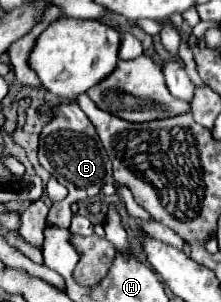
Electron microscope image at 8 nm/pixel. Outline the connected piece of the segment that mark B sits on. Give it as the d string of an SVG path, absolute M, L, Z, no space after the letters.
M61 102L57 106L51 106L49 118L51 120L43 126L39 136L39 164L69 190L69 196L51 206L47 222L53 228L69 230L69 222L73 216L71 204L79 200L89 202L89 198L95 198L105 184L113 182L113 172L101 140L97 138L97 132L93 130L87 116L81 112L77 102Z

